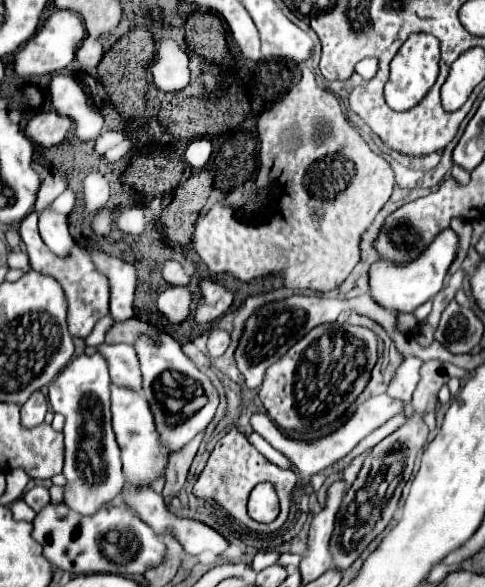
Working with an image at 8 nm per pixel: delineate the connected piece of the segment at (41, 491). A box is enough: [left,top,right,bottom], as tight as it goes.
[21,486,49,512]

